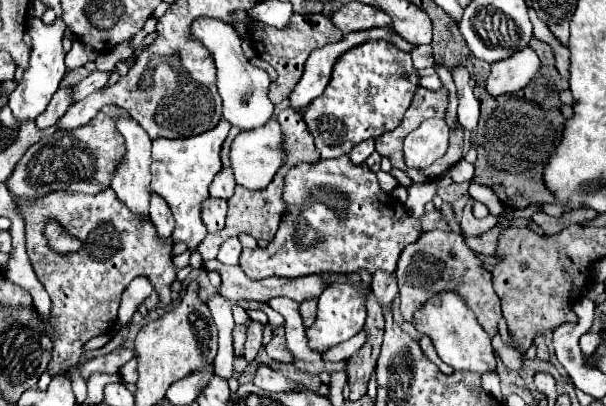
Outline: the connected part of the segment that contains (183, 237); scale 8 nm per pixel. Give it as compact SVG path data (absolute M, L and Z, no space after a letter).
M220 121L214 129L186 139L154 139L152 141L152 189L166 199L176 219L172 241L186 243L194 251L206 237L206 227L200 219L202 203L208 199L208 187L214 175L222 169L220 147L230 131L230 123Z

